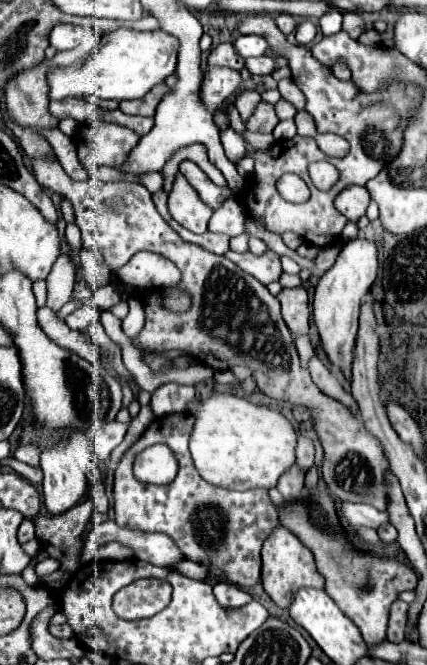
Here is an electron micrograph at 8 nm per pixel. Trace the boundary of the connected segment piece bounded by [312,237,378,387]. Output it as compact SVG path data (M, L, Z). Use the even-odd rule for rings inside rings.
M358 237L342 247L332 269L328 269L316 285L314 303L312 303L314 323L318 327L322 349L328 355L330 363L342 371L342 375L346 379L346 383L344 383L346 387L350 385L352 351L354 351L354 341L356 341L356 333L358 333L360 299L370 291L370 285L376 279L376 271L378 271L378 249L376 249L374 241Z

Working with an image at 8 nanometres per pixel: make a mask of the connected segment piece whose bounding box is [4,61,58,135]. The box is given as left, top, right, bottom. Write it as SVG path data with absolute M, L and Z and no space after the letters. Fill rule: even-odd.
M42 61L36 69L26 69L8 81L6 103L12 119L41 135L42 129L58 125L58 119L48 113L48 83L46 83L46 63Z

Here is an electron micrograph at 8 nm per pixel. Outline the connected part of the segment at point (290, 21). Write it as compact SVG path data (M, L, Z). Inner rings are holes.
M280 13L280 15L276 17L276 25L280 27L280 31L282 31L284 35L290 35L290 33L296 29L296 19L294 19L292 15Z

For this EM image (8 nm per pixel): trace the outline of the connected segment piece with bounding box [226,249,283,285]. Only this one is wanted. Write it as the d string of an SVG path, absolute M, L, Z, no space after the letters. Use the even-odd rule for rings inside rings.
M266 249L262 255L246 251L246 253L226 253L226 257L234 261L242 271L256 277L262 285L278 281L278 277L283 273L280 255L276 255L270 249Z

